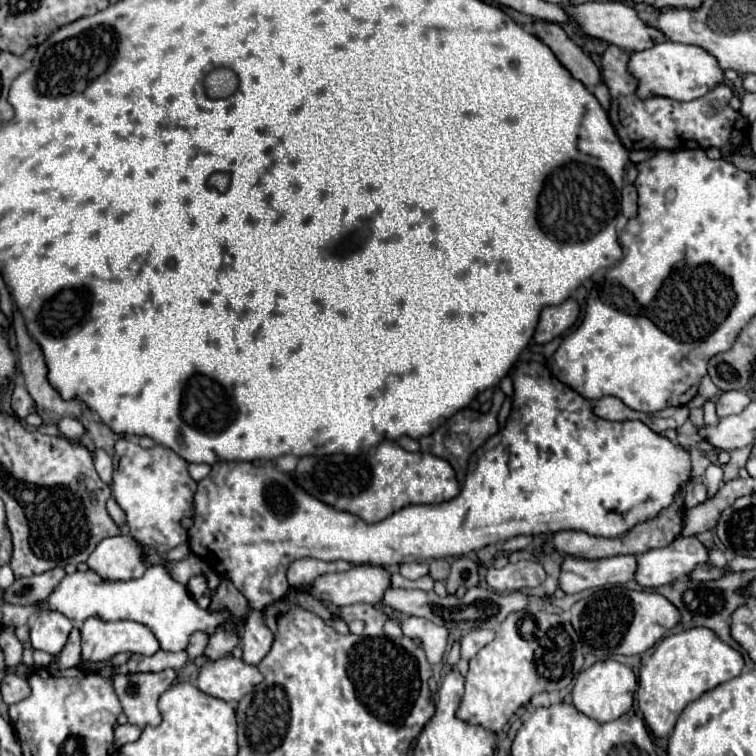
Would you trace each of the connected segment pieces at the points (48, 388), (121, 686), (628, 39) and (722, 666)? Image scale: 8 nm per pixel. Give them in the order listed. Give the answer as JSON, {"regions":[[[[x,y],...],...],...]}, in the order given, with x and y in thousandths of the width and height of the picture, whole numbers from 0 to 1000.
{"regions":[[[[19,409],[19,438],[21,438],[21,451],[24,451],[24,483],[26,483],[26,493],[32,499],[32,509],[37,515],[37,520],[42,522],[42,528],[48,530],[48,541],[50,541],[50,549],[63,560],[63,562],[74,562],[77,554],[82,552],[101,552],[106,554],[108,549],[108,533],[103,528],[82,528],[79,520],[66,509],[63,504],[63,483],[58,478],[58,470],[56,470],[56,462],[53,456],[37,443],[34,438],[34,430],[32,430],[32,419],[24,409]]],[[[217,885],[212,890],[167,890],[153,893],[151,914],[161,930],[169,956],[193,962],[212,959],[214,948],[209,940],[209,922],[233,901],[235,890],[230,885]]],[[[802,1],[802,4],[772,4],[762,9],[749,9],[749,17],[770,36],[770,44],[783,46],[788,52],[799,52],[804,57],[812,57],[823,62],[825,67],[847,67],[847,65],[860,65],[868,57],[878,57],[881,49],[873,49],[862,33],[849,28],[844,22],[844,15],[828,4],[820,1]]],[[[926,829],[878,843],[862,864],[860,874],[847,885],[849,901],[844,893],[844,935],[849,938],[854,959],[868,975],[884,975],[897,946],[913,927],[923,925],[931,914],[971,898],[979,893],[981,882],[984,872],[979,861],[952,848],[942,832]]]]}

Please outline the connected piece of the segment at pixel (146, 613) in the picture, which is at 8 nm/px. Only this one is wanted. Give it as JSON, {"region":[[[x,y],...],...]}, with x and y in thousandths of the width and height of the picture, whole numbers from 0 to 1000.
{"region":[[[214,745],[198,747],[190,763],[175,769],[138,769],[122,753],[111,758],[101,755],[87,761],[71,784],[53,800],[79,808],[95,821],[114,821],[116,816],[130,813],[138,821],[172,819],[190,824],[204,835],[206,845],[212,845],[212,856],[217,861],[243,861],[251,851],[251,840],[259,835],[280,840],[286,832],[291,832],[291,827],[307,827],[307,832],[317,832],[317,821],[296,821],[291,811],[275,811],[275,806],[265,806],[254,787],[249,787],[249,779],[235,769],[228,769],[222,750]]]}

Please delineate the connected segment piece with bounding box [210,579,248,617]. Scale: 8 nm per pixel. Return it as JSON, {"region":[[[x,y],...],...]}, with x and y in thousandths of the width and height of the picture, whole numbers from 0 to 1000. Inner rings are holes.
{"region":[[[294,766],[294,771],[288,774],[288,782],[278,798],[278,806],[291,806],[291,803],[304,806],[315,816],[328,813],[328,798],[325,798],[323,787],[302,766]]]}

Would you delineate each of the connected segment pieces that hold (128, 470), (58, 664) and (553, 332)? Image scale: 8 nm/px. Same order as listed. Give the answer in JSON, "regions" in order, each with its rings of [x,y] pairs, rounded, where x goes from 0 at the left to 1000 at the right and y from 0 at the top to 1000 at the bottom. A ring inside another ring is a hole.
{"regions":[[[[156,581],[148,655],[164,673],[169,702],[183,718],[201,721],[201,726],[220,731],[249,716],[249,700],[241,697],[241,687],[254,687],[262,639],[246,618],[249,612],[222,591],[206,586],[198,594],[188,594],[175,581]]],[[[95,832],[90,851],[74,866],[74,872],[69,874],[69,882],[71,885],[93,885],[93,882],[101,882],[103,877],[106,877],[106,835]]],[[[751,396],[743,403],[722,406],[714,414],[714,427],[709,433],[706,451],[712,456],[720,456],[720,454],[730,451],[733,446],[741,446],[762,427],[765,417],[767,417],[767,403],[762,396]]]]}

